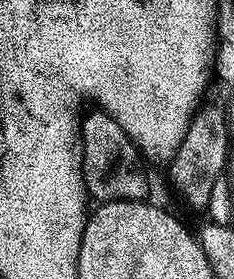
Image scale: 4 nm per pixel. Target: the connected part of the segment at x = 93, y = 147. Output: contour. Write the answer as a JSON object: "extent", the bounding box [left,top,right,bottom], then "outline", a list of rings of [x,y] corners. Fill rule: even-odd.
{"extent":[80,112,149,203],"outline":[[[103,112],[88,113],[80,126],[82,139],[82,157],[80,172],[84,176],[84,187],[97,203],[114,201],[142,202],[149,197],[148,178],[140,167],[141,155],[137,148],[118,128],[118,124]],[[97,198],[97,199],[96,199]]]}

